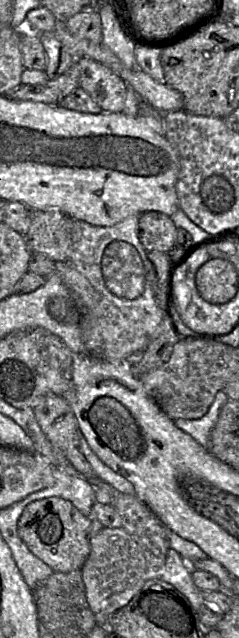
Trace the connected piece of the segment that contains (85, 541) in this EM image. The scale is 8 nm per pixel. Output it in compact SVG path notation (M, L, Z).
M48 497L31 502L24 509L18 534L28 549L54 572L67 573L81 570L91 552L90 516L82 514L70 501Z

